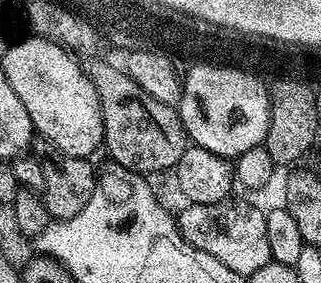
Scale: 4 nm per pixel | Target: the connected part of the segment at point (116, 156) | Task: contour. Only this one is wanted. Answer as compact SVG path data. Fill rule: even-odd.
M95 60L89 66L88 72L92 83L96 87L96 93L100 95L100 105L104 115L104 149L110 152L110 157L115 166L120 169L127 169L133 173L151 175L150 173L162 173L173 170L178 164L180 155L188 147L186 128L180 119L177 108L168 103L160 103L160 99L152 99L140 83L136 83L126 74L125 68L109 65L106 61Z

